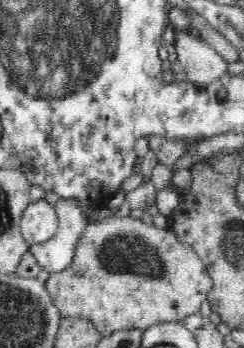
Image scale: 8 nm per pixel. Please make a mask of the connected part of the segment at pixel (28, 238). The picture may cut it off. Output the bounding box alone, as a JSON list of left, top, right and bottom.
[20,202,58,248]

